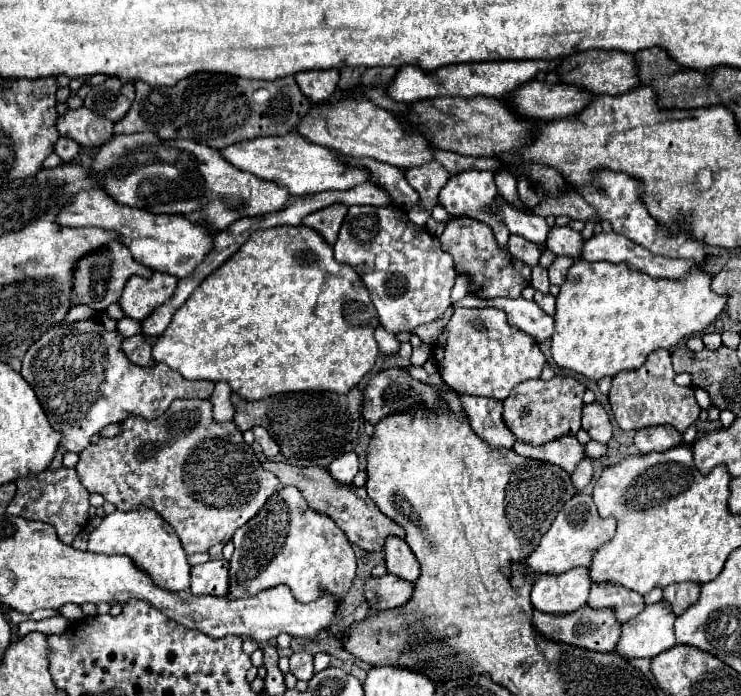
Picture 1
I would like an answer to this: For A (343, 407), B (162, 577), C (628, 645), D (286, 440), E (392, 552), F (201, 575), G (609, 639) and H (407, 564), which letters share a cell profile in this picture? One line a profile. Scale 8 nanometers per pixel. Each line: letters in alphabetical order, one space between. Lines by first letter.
A D
B
C
E H
F
G

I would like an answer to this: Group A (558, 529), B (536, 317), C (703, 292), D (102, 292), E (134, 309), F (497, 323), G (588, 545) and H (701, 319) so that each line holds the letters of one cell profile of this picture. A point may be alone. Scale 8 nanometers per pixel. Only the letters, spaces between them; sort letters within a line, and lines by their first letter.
A G
B
C H
D
E
F

